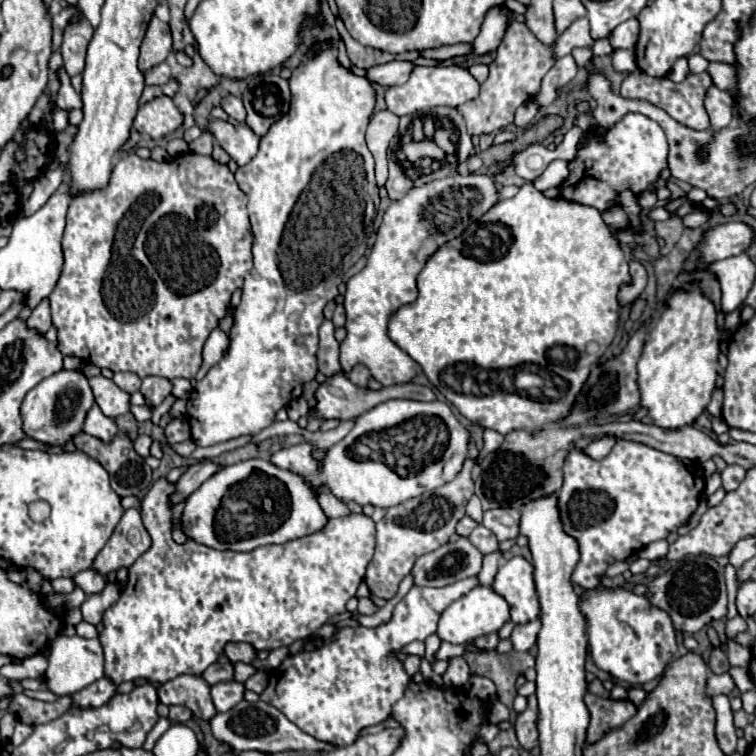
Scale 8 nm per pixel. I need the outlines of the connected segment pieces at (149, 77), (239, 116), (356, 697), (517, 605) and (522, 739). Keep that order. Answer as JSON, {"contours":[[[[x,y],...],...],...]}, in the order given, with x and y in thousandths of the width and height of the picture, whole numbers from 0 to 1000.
{"contours":[[[[213,82],[205,90],[197,90],[192,95],[192,111],[194,114],[202,114],[202,111],[213,114],[213,111],[221,111],[226,103],[229,103],[229,98],[226,98],[226,90],[221,82]]],[[[298,127],[298,130],[292,132],[292,143],[295,143],[306,156],[311,156],[313,161],[324,161],[324,143],[321,143],[319,130],[313,130],[313,127]]],[[[615,765],[586,778],[546,775],[522,802],[517,823],[499,831],[451,831],[443,849],[382,865],[369,884],[356,889],[356,905],[343,923],[372,939],[403,971],[443,987],[464,987],[480,963],[517,950],[520,931],[536,918],[544,894],[525,870],[530,857],[570,841],[583,810],[628,775],[631,765]]],[[[681,735],[663,746],[649,778],[671,794],[676,804],[676,820],[681,825],[697,825],[713,815],[705,749],[692,735]]],[[[697,921],[697,939],[684,947],[679,963],[689,989],[702,992],[705,987],[710,987],[713,971],[710,971],[710,923],[708,921]]]]}

